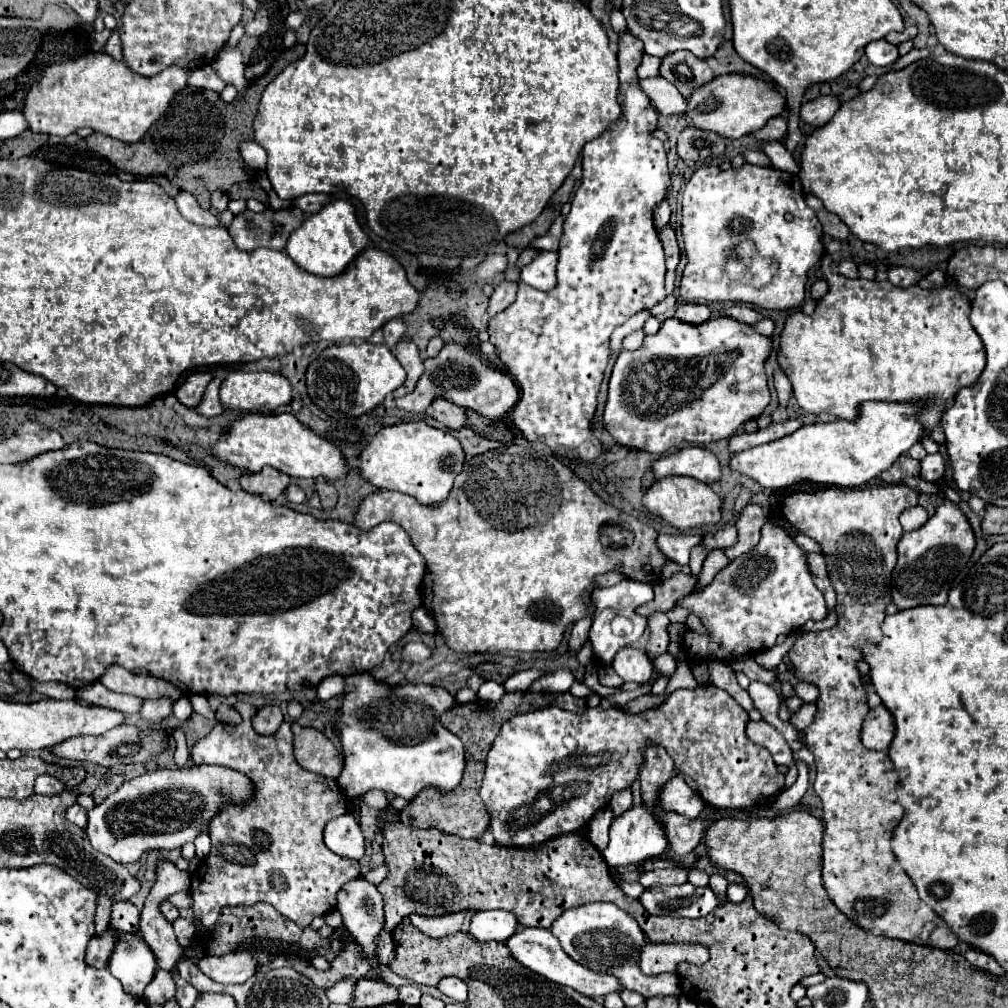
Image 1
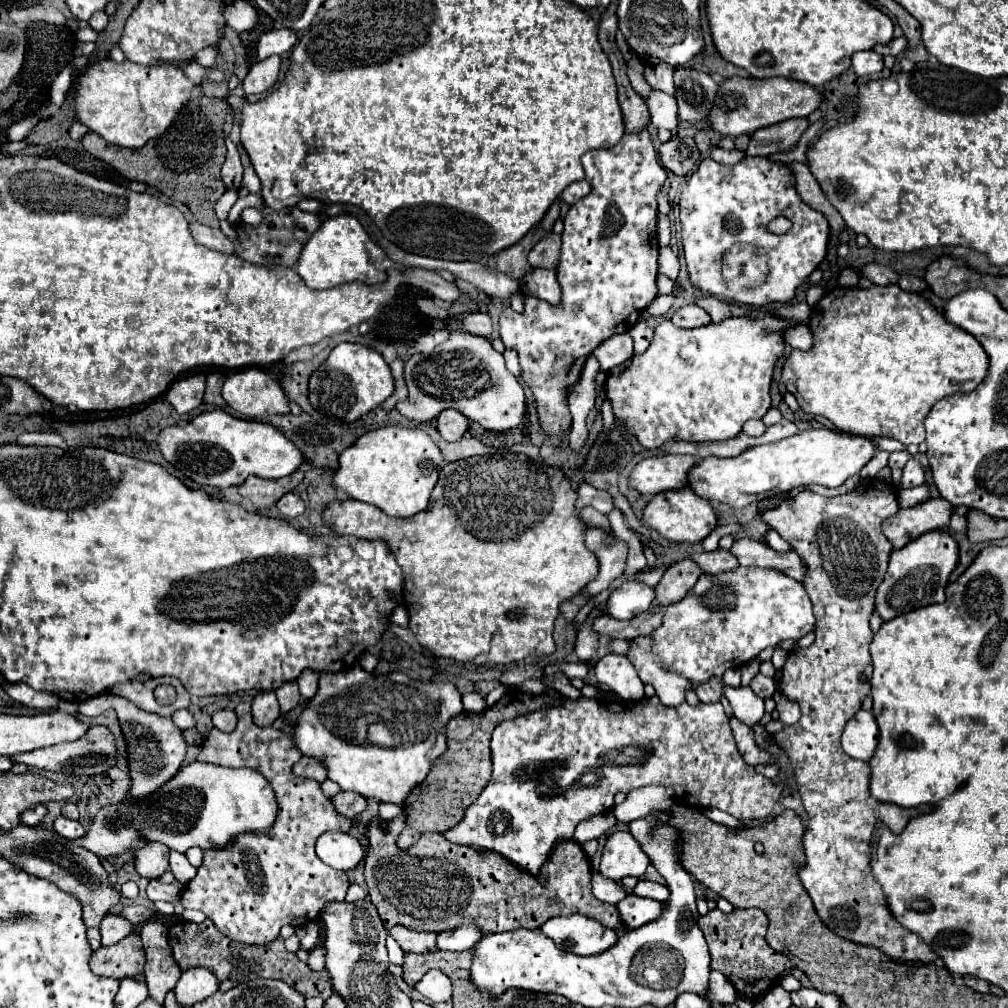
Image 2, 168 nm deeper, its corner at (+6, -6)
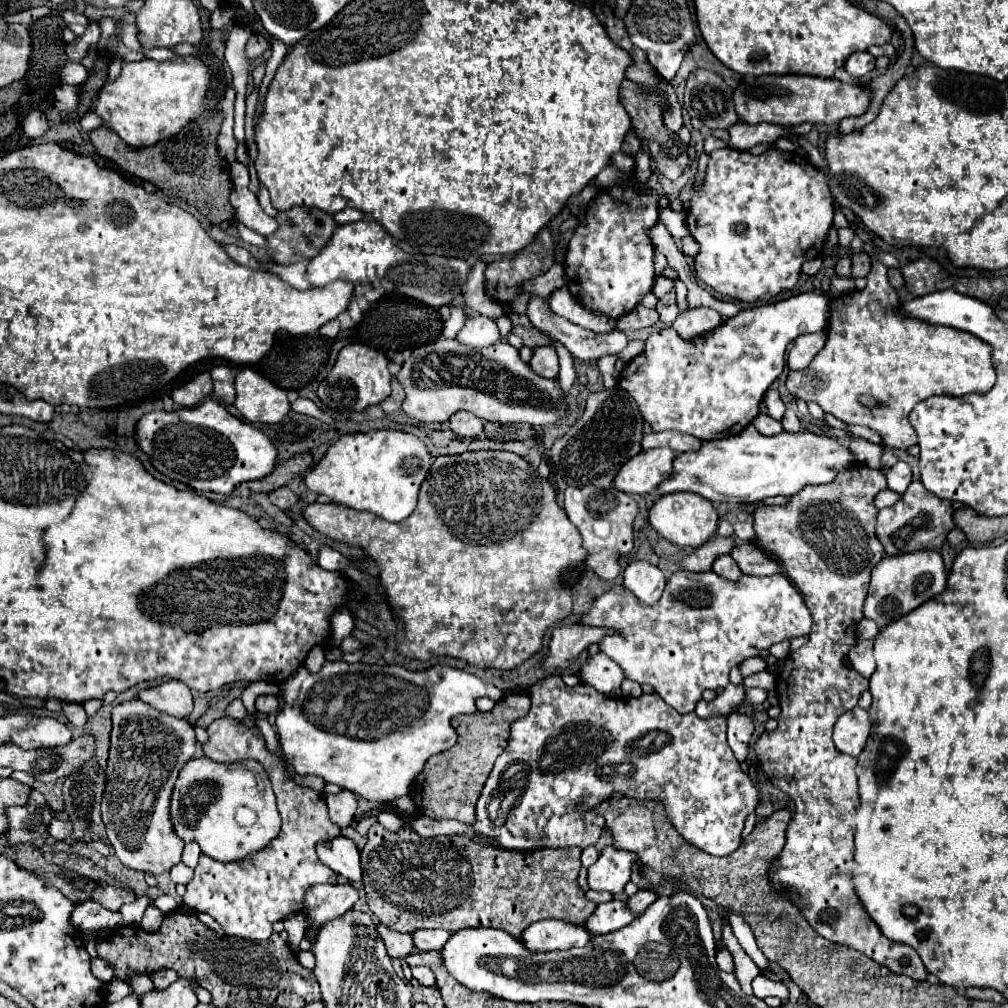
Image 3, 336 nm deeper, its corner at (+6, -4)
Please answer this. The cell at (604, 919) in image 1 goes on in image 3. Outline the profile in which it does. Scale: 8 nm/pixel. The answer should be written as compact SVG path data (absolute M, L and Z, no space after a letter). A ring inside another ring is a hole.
M544 919L532 923L524 931L524 943L532 951L560 951L572 947L584 947L590 943L592 933L584 925L572 925L556 919Z

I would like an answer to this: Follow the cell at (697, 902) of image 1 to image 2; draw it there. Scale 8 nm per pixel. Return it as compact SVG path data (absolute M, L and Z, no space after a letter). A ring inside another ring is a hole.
M628 893L620 903L616 903L616 909L622 919L624 929L636 929L640 925L646 925L660 917L662 903L654 899L642 899L632 893Z

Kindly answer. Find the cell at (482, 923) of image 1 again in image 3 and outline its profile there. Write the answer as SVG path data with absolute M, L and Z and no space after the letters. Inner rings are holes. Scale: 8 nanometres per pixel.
M428 929L428 931L414 931L414 943L416 943L416 949L420 951L430 951L430 949L442 949L448 939L452 937L450 931L444 931L444 929Z

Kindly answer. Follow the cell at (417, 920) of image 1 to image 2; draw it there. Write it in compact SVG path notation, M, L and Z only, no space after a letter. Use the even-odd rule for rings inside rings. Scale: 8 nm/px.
M400 925L392 927L388 933L398 941L402 951L406 951L406 953L428 953L434 949L436 933L412 931L412 929L404 929Z

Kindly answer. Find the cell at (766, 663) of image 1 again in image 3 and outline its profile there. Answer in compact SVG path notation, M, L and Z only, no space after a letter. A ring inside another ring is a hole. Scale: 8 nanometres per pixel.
M728 685L714 701L700 701L696 705L696 715L698 717L712 717L712 715L730 715L734 707L744 699L744 687L742 685Z

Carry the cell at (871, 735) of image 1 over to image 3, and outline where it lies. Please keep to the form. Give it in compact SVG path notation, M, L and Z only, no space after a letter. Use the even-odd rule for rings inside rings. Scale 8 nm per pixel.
M854 707L848 713L840 715L840 719L834 725L834 745L840 753L858 757L870 737L870 717L868 711Z

